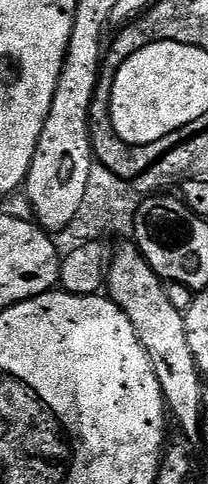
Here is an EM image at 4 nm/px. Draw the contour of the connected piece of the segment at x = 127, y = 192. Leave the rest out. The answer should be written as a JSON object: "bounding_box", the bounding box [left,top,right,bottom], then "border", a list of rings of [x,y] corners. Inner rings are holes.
{"bounding_box":[53,162,142,257],"border":[[[95,162],[89,175],[88,190],[85,192],[84,202],[76,213],[76,219],[69,228],[57,230],[53,236],[59,256],[67,257],[75,246],[99,240],[107,236],[106,233],[124,230],[127,232],[134,224],[141,202],[142,195],[135,189],[133,182],[114,175],[102,164]]]}

